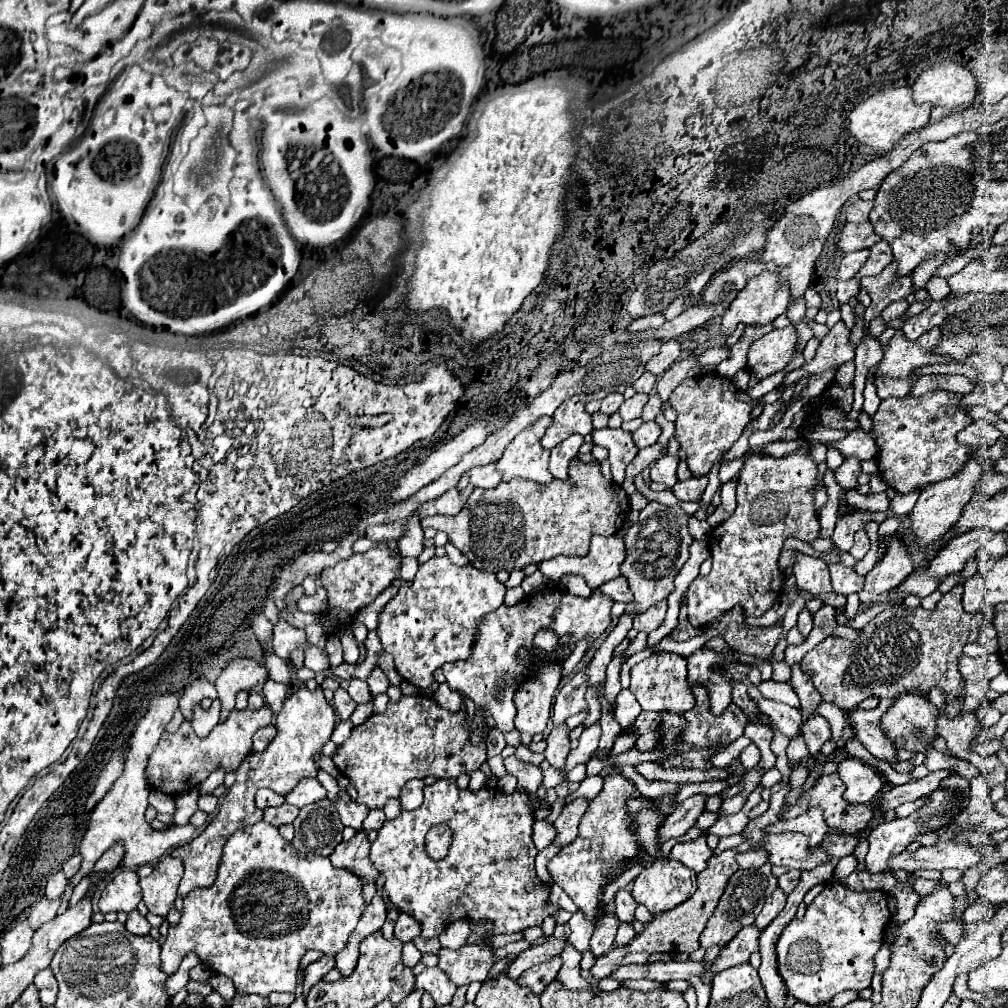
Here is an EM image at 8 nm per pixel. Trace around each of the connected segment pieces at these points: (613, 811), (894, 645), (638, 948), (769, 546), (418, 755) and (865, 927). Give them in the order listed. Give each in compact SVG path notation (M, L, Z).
M612 770L604 778L604 788L602 792L590 800L588 812L584 814L584 820L580 822L580 836L564 846L550 862L548 862L548 874L558 884L578 906L578 910L588 918L592 924L598 920L602 912L602 894L608 882L614 880L610 876L608 866L614 868L628 868L630 862L638 860L644 846L636 836L636 828L632 826L632 816L628 812L626 802L630 798L638 798L640 792L636 790L634 782L628 780L622 772Z
M954 586L948 594L942 596L942 600L938 602L934 612L924 610L924 608L906 608L904 604L892 606L892 608L884 610L882 614L878 614L862 630L862 636L858 640L850 642L844 638L830 636L824 642L820 642L814 650L810 650L804 656L800 666L802 666L802 672L810 676L812 684L820 692L822 700L834 702L842 710L856 708L862 700L866 700L870 696L894 698L900 692L908 692L912 688L922 688L926 692L930 688L942 688L946 692L946 712L944 714L948 718L954 718L956 714L960 714L960 704L962 704L962 696L964 696L964 682L962 682L962 676L958 672L958 656L962 654L962 648L968 642L978 640L982 622L984 622L982 612L976 612L976 614L964 612L962 588Z
M726 850L718 856L712 856L712 860L708 862L708 870L698 874L698 890L672 912L666 912L664 916L654 916L654 922L640 936L636 936L628 946L612 948L612 952L608 952L608 956L602 956L600 960L596 960L596 964L590 968L592 978L602 980L602 978L610 976L622 964L644 964L648 960L648 956L654 952L670 952L670 954L686 952L686 954L690 954L690 952L698 950L700 948L698 936L704 930L708 916L712 916L712 912L726 888L728 878L740 868L736 862L736 854L738 854L738 850Z
M798 450L784 458L766 454L744 462L736 478L736 512L710 532L712 572L696 578L686 592L688 620L702 628L712 624L734 606L744 608L744 616L762 616L778 600L784 574L778 568L778 556L786 538L814 542L820 522L814 514L816 464L810 450Z
M402 696L398 702L388 702L386 712L372 714L360 726L352 728L350 738L340 744L332 756L334 764L350 778L358 790L358 802L370 810L382 808L388 798L398 798L400 788L410 778L458 778L464 772L474 772L486 762L486 746L474 746L470 736L472 726L464 726L466 708L450 712L434 698Z
M830 882L808 906L804 918L792 920L778 938L778 974L788 994L798 1002L816 1006L832 1000L838 992L868 988L874 974L874 954L882 946L888 920L888 896L882 890L852 892Z

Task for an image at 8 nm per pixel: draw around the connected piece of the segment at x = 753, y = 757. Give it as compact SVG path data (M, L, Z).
M755 744L747 746L740 754L739 759L746 770L753 769L760 761L761 753Z

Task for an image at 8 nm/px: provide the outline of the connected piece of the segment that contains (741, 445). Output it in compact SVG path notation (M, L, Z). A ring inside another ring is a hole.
M752 430L748 432L744 432L740 438L738 438L738 442L726 452L726 456L724 456L724 460L734 460L734 458L740 458L740 456L744 456L744 452L748 452L748 438L750 438L750 434L752 434Z

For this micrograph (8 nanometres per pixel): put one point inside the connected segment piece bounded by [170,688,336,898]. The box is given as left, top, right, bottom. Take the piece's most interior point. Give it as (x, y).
(306, 720)

